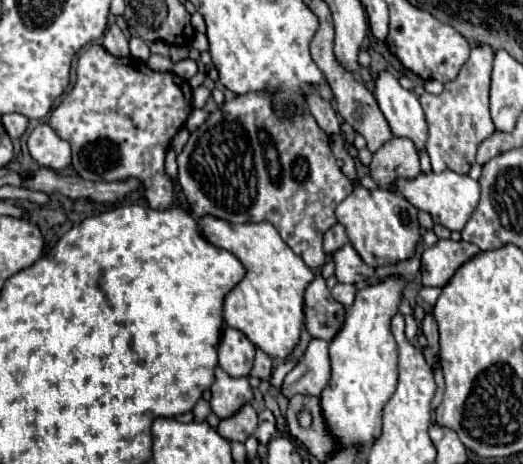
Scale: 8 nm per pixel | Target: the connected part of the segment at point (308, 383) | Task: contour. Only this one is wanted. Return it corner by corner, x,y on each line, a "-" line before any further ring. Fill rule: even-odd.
312,338
308,350
304,352
304,358
286,374
282,384
282,394
286,398
298,392
320,396
328,380
330,380
328,342
320,338

